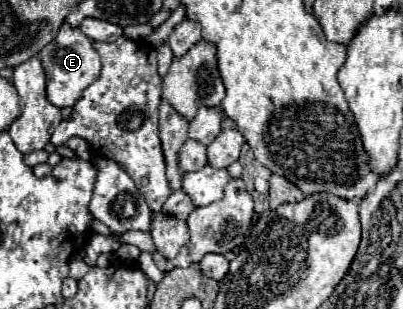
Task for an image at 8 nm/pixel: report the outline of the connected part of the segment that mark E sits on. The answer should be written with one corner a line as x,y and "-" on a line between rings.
64,23
56,35
56,39
52,43
48,43
42,51
42,65
46,71
46,93
48,93
48,101
56,107
72,107
76,103
76,99
80,97
80,93
98,79
100,75
100,55
94,49
92,39
88,39
78,27
72,27
68,23

